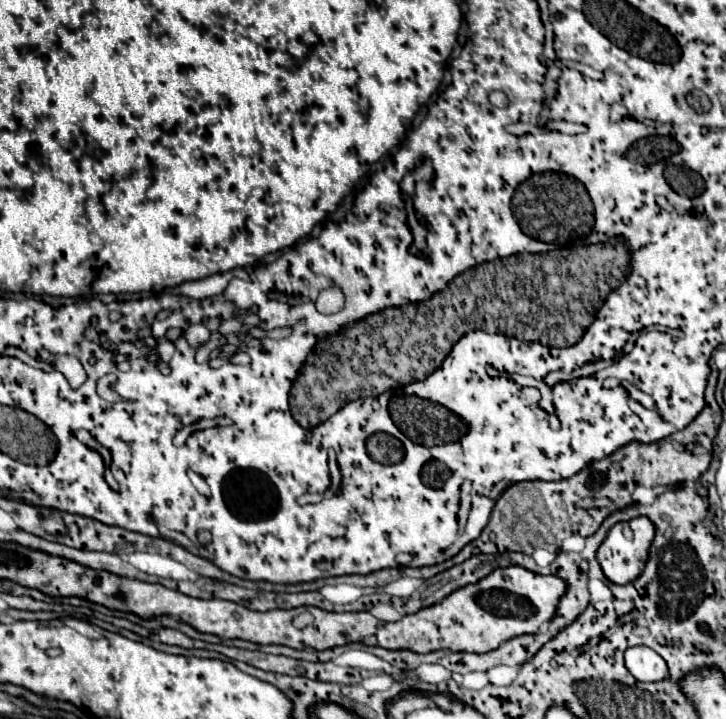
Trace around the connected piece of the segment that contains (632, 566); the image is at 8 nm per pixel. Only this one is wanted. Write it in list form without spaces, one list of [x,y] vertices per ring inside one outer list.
[[[639,516],[635,520],[615,524],[609,530],[605,542],[597,550],[597,560],[603,568],[603,574],[613,584],[629,584],[637,580],[645,570],[645,562],[649,560],[649,548],[653,544],[653,538],[655,538],[655,524],[647,516]]]

